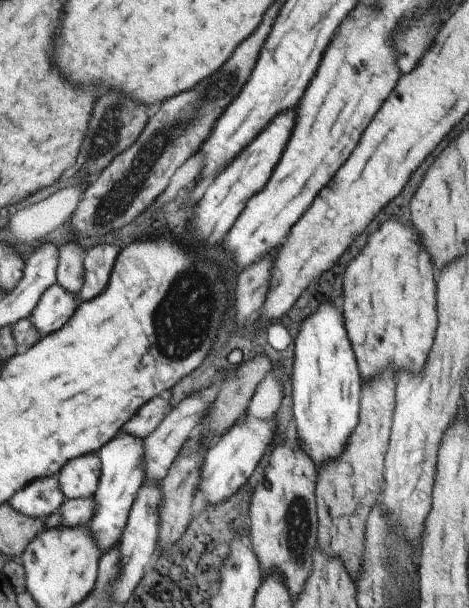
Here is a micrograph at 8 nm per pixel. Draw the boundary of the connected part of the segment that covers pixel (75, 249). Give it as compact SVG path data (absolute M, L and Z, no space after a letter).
M69 241L58 248L58 264L55 270L56 283L75 294L77 303L79 288L83 283L84 250L78 241Z

